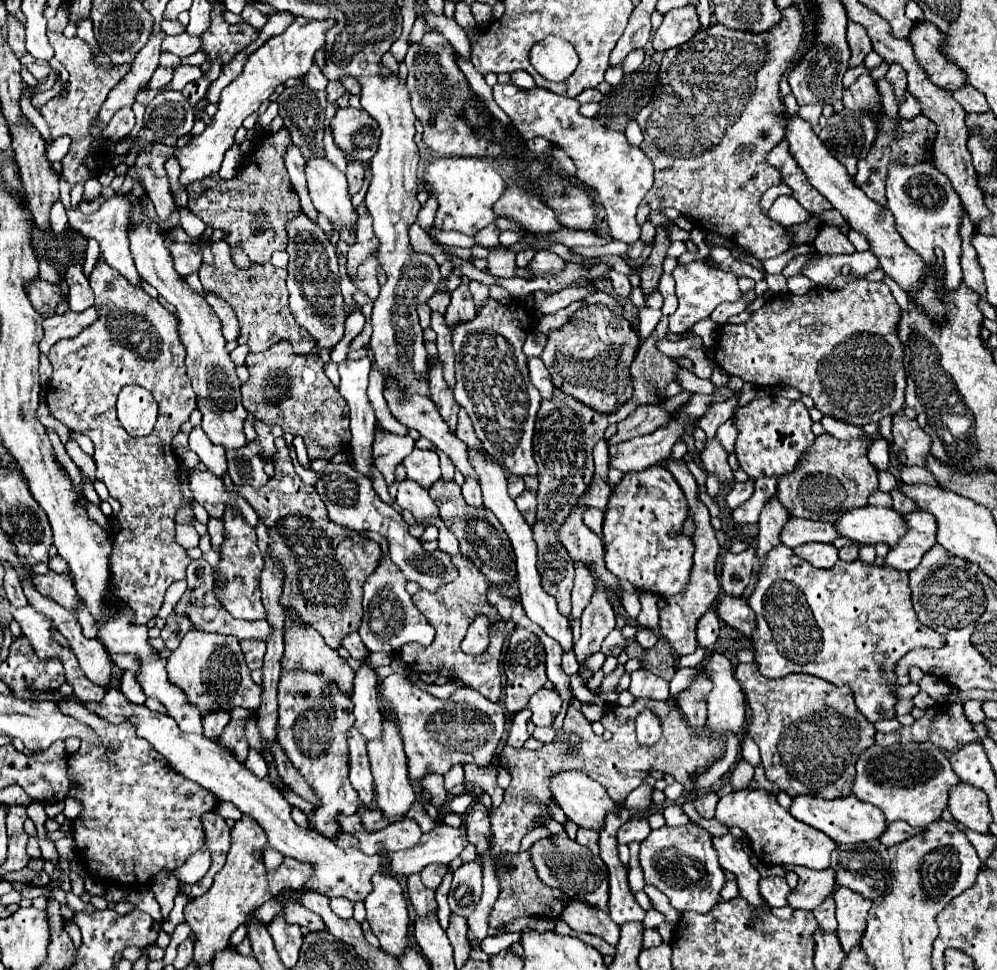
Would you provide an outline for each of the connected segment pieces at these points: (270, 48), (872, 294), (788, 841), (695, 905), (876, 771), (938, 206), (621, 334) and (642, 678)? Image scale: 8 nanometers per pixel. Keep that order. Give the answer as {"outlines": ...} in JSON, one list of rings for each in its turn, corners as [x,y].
{"outlines":[[[[297,17],[281,35],[271,37],[263,47],[259,47],[251,57],[247,59],[241,75],[233,79],[219,97],[217,103],[217,113],[211,117],[211,123],[205,127],[201,135],[193,135],[191,141],[183,147],[177,147],[173,157],[181,165],[181,175],[179,175],[179,185],[181,189],[187,189],[195,181],[203,181],[211,173],[217,173],[223,161],[223,155],[227,149],[233,145],[233,135],[241,127],[241,123],[259,109],[259,105],[275,93],[279,85],[283,85],[289,77],[301,77],[305,75],[311,65],[313,65],[313,55],[315,51],[325,47],[325,31],[333,27],[333,19],[323,19],[323,21],[313,21],[313,19],[303,19]]],[[[857,281],[845,289],[831,291],[813,287],[805,295],[779,295],[751,315],[747,323],[725,325],[717,343],[715,363],[729,375],[741,377],[745,383],[755,383],[761,389],[789,385],[811,397],[815,409],[823,415],[863,427],[877,423],[887,415],[903,409],[905,401],[905,369],[903,345],[897,337],[899,305],[889,287],[881,283]]],[[[745,789],[721,797],[715,819],[723,825],[735,825],[743,829],[757,859],[763,865],[803,865],[807,869],[823,871],[829,869],[829,857],[837,847],[837,843],[823,831],[797,821],[787,809],[777,803],[773,793],[763,789]]],[[[695,823],[681,827],[661,827],[651,831],[641,843],[639,865],[645,875],[645,883],[657,887],[669,897],[669,903],[677,911],[697,911],[707,913],[719,903],[719,891],[725,883],[723,869],[717,861],[717,851],[711,845],[711,835]]],[[[895,743],[891,747],[873,745],[855,763],[853,795],[883,811],[887,821],[903,819],[911,827],[927,827],[947,809],[949,789],[959,783],[945,753],[933,743]]],[[[893,163],[887,167],[887,181],[885,181],[885,197],[887,197],[887,205],[885,209],[893,213],[895,217],[895,227],[901,233],[901,237],[905,239],[905,243],[915,249],[923,261],[927,265],[931,265],[935,261],[935,247],[939,247],[945,255],[945,273],[943,273],[943,283],[947,285],[947,289],[957,289],[959,281],[961,281],[961,237],[957,233],[959,229],[959,213],[961,213],[961,199],[955,193],[955,189],[951,187],[951,181],[939,173],[933,165],[927,163],[915,163],[915,165],[907,165],[907,163]]],[[[585,305],[577,309],[577,313],[573,313],[571,321],[567,321],[563,329],[555,329],[547,335],[547,345],[541,353],[541,359],[547,365],[551,381],[555,381],[555,387],[559,391],[575,397],[577,401],[599,413],[611,415],[633,395],[629,365],[635,359],[637,347],[639,347],[639,335],[623,315],[615,315],[607,305]]],[[[637,669],[631,673],[631,685],[627,689],[635,699],[667,699],[669,697],[669,683],[651,671]]]]}

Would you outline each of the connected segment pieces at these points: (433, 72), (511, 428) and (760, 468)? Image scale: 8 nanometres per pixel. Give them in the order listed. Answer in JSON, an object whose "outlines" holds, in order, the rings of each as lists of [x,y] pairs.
{"outlines":[[[[425,33],[425,37],[409,47],[409,53],[405,57],[405,65],[409,69],[407,77],[407,89],[411,93],[411,105],[417,115],[417,119],[423,125],[423,141],[437,151],[439,155],[465,155],[465,157],[477,157],[477,155],[489,155],[489,157],[501,157],[499,145],[491,145],[491,141],[475,137],[471,127],[459,117],[463,111],[463,103],[473,97],[465,75],[455,63],[455,53],[451,43],[439,33]]],[[[489,299],[483,311],[479,311],[473,321],[455,325],[451,329],[453,349],[455,349],[455,377],[457,377],[453,389],[455,401],[467,409],[475,433],[481,439],[485,451],[491,453],[505,467],[505,471],[515,477],[537,475],[537,465],[533,459],[533,427],[541,397],[535,385],[531,385],[527,357],[523,355],[523,343],[529,331],[531,331],[531,315],[525,307],[517,305],[517,301],[513,301],[511,305],[501,305],[495,299]]],[[[767,395],[763,399],[755,399],[745,407],[735,411],[735,425],[739,429],[739,437],[735,441],[735,453],[741,463],[741,469],[751,477],[781,477],[791,473],[799,461],[799,457],[811,449],[815,435],[811,431],[811,417],[807,407],[801,401],[789,401],[783,397]]]]}

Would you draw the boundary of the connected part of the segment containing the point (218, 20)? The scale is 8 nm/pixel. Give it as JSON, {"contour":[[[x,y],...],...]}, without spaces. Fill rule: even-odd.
{"contour":[[[213,5],[211,7],[211,25],[201,35],[203,51],[209,53],[207,63],[201,65],[201,69],[207,73],[213,59],[221,57],[223,63],[231,61],[237,51],[241,51],[245,45],[249,45],[257,37],[257,29],[253,29],[249,23],[241,25],[229,25],[223,19],[223,7]]]}

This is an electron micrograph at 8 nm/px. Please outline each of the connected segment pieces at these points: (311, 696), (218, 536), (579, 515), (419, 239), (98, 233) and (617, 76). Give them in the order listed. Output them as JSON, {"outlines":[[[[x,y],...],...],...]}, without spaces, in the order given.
{"outlines":[[[[283,671],[277,685],[279,723],[277,741],[291,765],[299,769],[305,781],[317,791],[323,805],[315,809],[309,825],[325,837],[333,837],[339,831],[335,823],[337,815],[357,813],[357,793],[349,783],[349,753],[347,753],[347,729],[353,727],[351,697],[341,693],[335,681],[327,681],[323,673],[299,673]]],[[[209,517],[207,531],[209,531],[209,535],[211,535],[213,549],[219,551],[219,545],[223,543],[223,521],[221,521],[221,519],[213,519],[213,517]]],[[[583,505],[571,511],[571,515],[559,531],[559,541],[563,543],[571,559],[589,563],[593,567],[593,573],[597,573],[599,583],[609,591],[617,593],[619,579],[615,579],[613,573],[609,573],[603,565],[603,541],[583,525],[583,511]]],[[[417,223],[411,225],[409,237],[411,237],[411,245],[415,245],[415,249],[419,249],[421,253],[431,255],[437,261],[437,265],[441,265],[447,259],[447,254],[443,253],[443,249],[437,249],[435,243],[433,243],[433,239]]],[[[127,191],[125,193],[117,193],[115,197],[107,199],[101,209],[97,213],[91,213],[91,215],[85,215],[81,213],[79,209],[69,209],[67,215],[69,215],[69,225],[73,229],[79,229],[85,237],[93,237],[99,241],[101,245],[101,257],[107,265],[111,265],[113,269],[117,269],[131,285],[139,285],[139,273],[135,269],[135,263],[133,263],[133,257],[131,257],[131,251],[129,251],[129,239],[127,239],[127,215],[129,215],[129,197],[127,197]]],[[[621,63],[615,67],[609,67],[605,72],[605,81],[611,84],[612,87],[618,85],[624,77]]]]}

